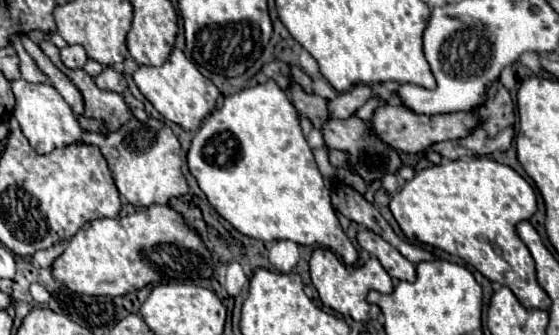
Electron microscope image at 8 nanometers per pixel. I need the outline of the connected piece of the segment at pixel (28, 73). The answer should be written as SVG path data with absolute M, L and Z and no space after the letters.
M17 39L17 53L19 53L19 59L21 59L21 63L19 63L19 67L21 67L21 77L23 77L25 81L29 81L29 83L45 83L47 77L37 69L35 61L27 55L27 51L23 49L23 45L21 45L19 39Z

